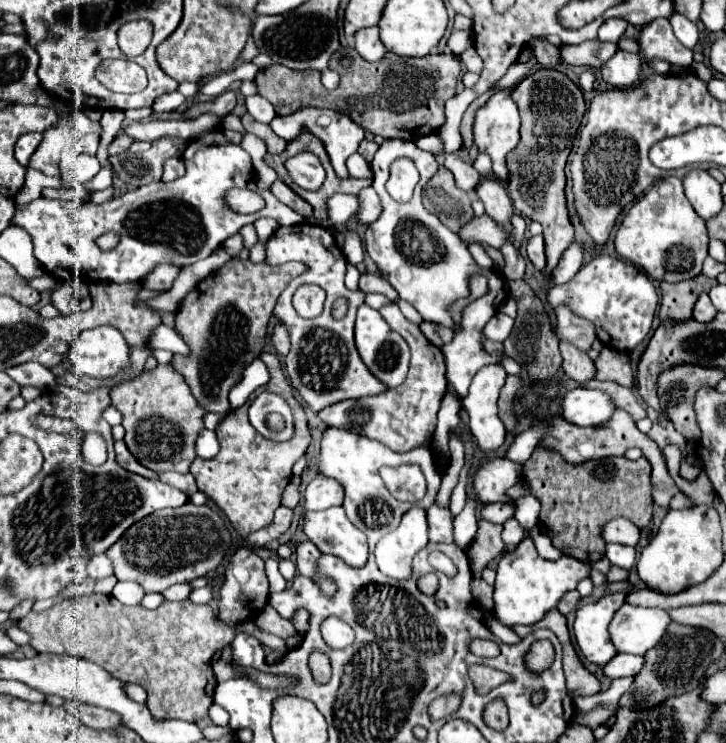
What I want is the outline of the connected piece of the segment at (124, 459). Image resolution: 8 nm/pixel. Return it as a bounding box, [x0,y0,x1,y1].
[115,441,157,477]

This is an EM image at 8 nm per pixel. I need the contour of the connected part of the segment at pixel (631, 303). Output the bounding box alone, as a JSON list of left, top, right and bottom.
[549,255,659,351]

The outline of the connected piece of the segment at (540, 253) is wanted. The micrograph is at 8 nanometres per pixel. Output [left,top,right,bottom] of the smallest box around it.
[527,235,545,271]

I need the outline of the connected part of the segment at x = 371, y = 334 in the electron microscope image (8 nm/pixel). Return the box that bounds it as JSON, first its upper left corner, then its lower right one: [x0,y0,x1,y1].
[355,305,409,387]

